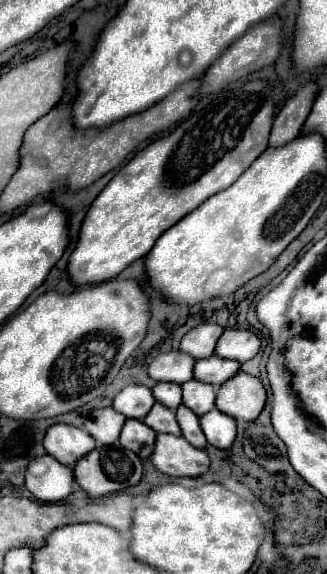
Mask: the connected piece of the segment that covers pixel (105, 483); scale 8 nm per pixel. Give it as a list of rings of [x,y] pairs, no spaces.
[[[93,449],[87,457],[81,457],[77,461],[73,473],[75,473],[75,481],[79,483],[79,487],[93,499],[127,489],[127,483],[125,483],[127,479],[115,481],[115,479],[107,477],[107,473],[103,471],[103,465],[101,465],[99,449]]]

